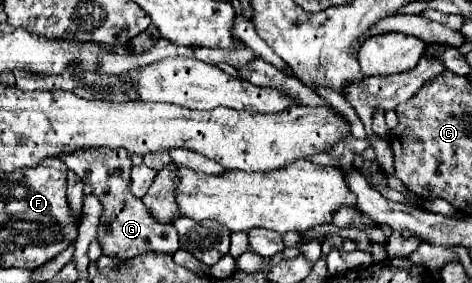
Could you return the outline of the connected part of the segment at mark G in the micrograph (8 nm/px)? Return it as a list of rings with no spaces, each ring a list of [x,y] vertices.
[[[86,149],[76,153],[64,153],[60,159],[72,169],[84,183],[92,187],[92,193],[102,201],[104,213],[100,217],[98,227],[98,243],[102,247],[102,255],[106,257],[120,257],[120,259],[132,259],[140,253],[170,253],[174,255],[180,249],[178,233],[172,223],[160,225],[148,213],[148,207],[142,203],[142,199],[134,197],[130,191],[130,169],[132,161],[128,151],[124,149]]]

